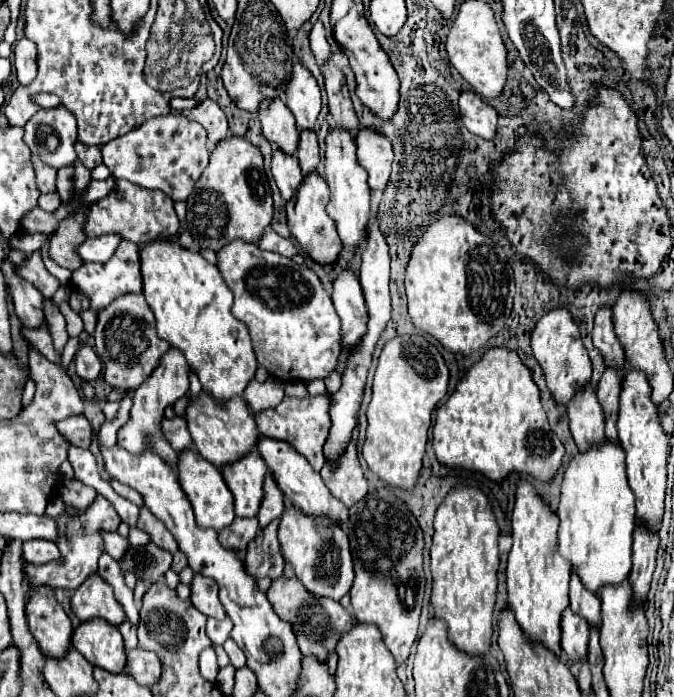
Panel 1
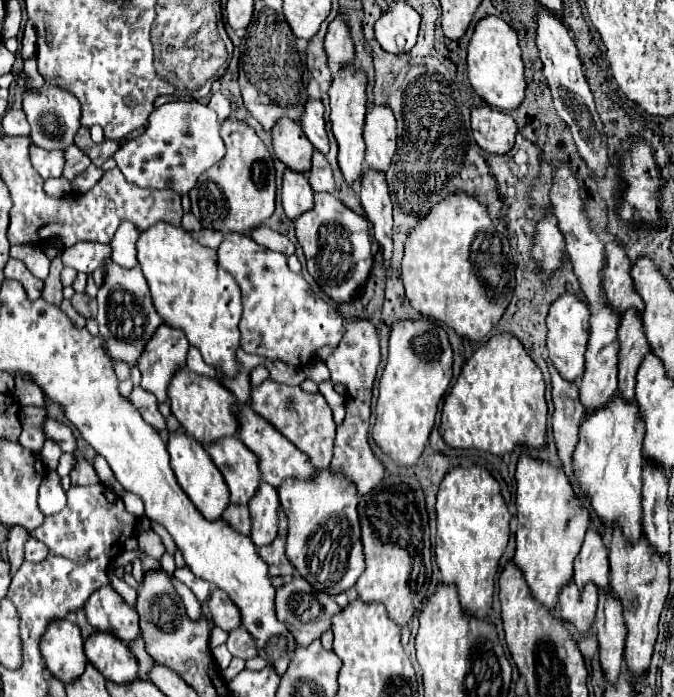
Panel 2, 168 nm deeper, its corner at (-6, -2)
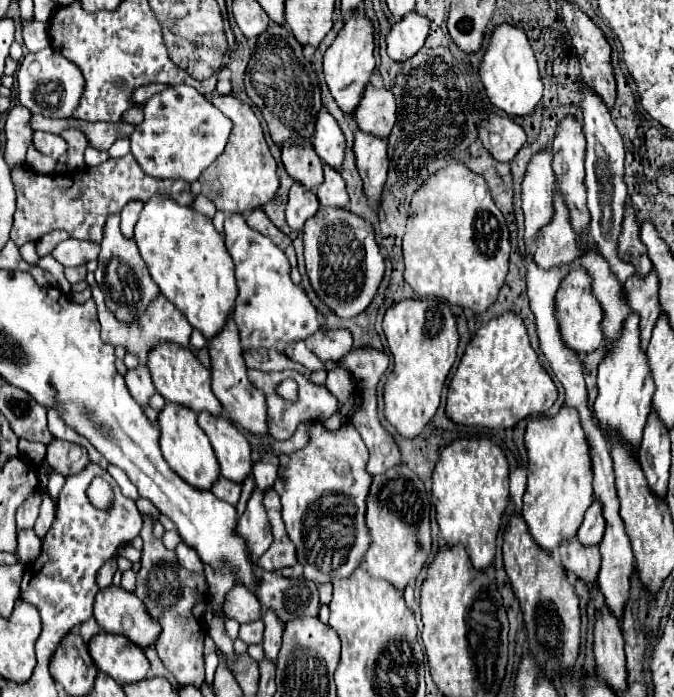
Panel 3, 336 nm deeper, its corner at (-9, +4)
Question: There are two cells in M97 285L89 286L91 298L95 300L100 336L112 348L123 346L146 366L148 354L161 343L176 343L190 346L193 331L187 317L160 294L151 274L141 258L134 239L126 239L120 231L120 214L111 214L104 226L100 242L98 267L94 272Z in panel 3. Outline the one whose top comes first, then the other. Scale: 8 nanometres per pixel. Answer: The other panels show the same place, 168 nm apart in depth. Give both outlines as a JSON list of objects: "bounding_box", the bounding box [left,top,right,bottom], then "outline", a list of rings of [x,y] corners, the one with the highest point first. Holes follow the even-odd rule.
[{"bounding_box":[94,214,160,324],"outline":[[[111,214],[106,221],[103,240],[100,242],[98,267],[94,273],[107,310],[125,324],[136,323],[149,309],[152,300],[160,295],[159,287],[152,281],[135,240],[126,239],[120,231],[120,214]]]},{"bounding_box":[89,285,193,366],"outline":[[[98,285],[89,286],[91,290],[91,298],[95,300],[98,320],[100,323],[100,336],[103,342],[112,345],[112,348],[123,346],[126,353],[131,353],[139,360],[139,364],[146,366],[148,362],[148,354],[155,349],[155,346],[161,343],[176,343],[181,346],[190,346],[190,338],[193,331],[187,317],[184,313],[180,313],[171,302],[167,301],[163,294],[152,300],[149,309],[145,314],[133,324],[125,324],[113,316],[113,313],[107,310],[104,303],[102,290]]]}]

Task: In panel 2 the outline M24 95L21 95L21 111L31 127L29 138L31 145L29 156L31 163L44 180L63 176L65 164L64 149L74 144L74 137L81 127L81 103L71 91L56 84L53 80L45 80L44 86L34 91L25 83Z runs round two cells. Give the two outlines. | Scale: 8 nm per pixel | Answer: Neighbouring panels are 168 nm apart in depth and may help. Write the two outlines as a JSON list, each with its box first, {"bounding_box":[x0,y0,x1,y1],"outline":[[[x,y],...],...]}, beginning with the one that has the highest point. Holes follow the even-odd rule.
[{"bounding_box":[21,80,81,150],"outline":[[[45,80],[44,86],[34,91],[25,83],[24,95],[21,95],[21,111],[31,127],[29,138],[38,147],[49,150],[64,150],[74,144],[74,137],[81,127],[81,103],[71,91],[56,84],[53,80]]]},{"bounding_box":[29,142,65,180],"outline":[[[31,142],[29,148],[31,163],[44,180],[63,176],[65,154],[63,150],[49,150]]]}]

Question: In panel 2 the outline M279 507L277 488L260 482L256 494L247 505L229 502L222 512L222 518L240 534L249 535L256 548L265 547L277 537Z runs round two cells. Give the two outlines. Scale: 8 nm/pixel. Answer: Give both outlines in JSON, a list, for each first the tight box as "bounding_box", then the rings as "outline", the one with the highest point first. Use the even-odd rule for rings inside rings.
[{"bounding_box":[247,482,280,548],"outline":[[[260,482],[257,487],[256,494],[249,500],[247,504],[249,509],[250,528],[249,537],[256,548],[268,546],[272,540],[277,537],[279,528],[279,519],[277,510],[280,507],[277,488],[272,487],[269,483]]]},{"bounding_box":[222,502,251,535],"outline":[[[229,502],[222,512],[222,518],[227,520],[240,534],[249,535],[251,522],[247,505]]]}]

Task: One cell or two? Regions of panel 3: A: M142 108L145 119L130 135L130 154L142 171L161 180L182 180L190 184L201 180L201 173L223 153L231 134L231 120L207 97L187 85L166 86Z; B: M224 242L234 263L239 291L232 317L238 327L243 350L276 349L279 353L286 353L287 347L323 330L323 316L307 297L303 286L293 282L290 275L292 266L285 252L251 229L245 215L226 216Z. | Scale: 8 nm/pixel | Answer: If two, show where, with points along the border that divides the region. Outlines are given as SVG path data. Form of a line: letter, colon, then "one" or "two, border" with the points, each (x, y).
A: one
B: one

